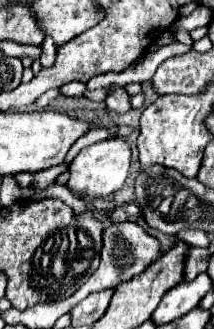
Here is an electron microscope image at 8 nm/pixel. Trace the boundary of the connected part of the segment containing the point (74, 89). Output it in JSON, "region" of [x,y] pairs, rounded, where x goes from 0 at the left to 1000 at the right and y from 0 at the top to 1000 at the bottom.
{"region":[[[332,246],[332,252],[313,252],[313,258],[285,258],[276,277],[285,277],[285,289],[313,289],[313,295],[369,295],[369,289],[388,289],[388,277],[397,277],[397,252]]]}

